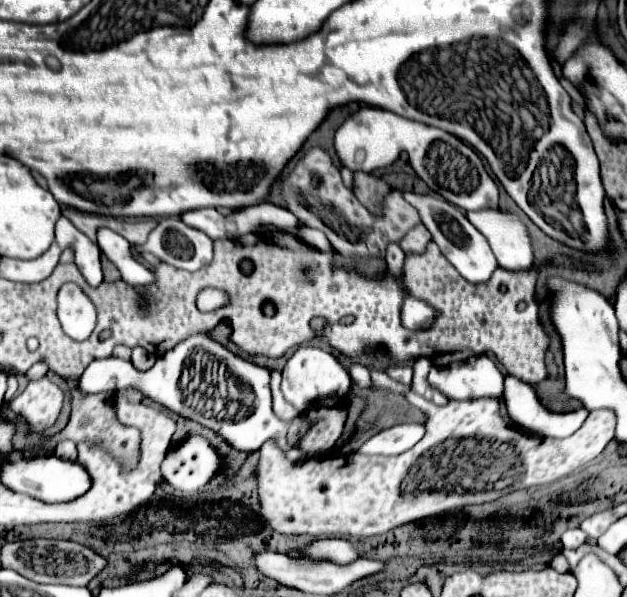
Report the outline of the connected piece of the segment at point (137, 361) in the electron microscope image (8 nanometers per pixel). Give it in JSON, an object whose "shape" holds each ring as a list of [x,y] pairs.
{"shape":[[[132,348],[132,364],[136,370],[140,372],[146,372],[146,368],[152,368],[156,360],[148,358],[148,352],[144,348]]]}

